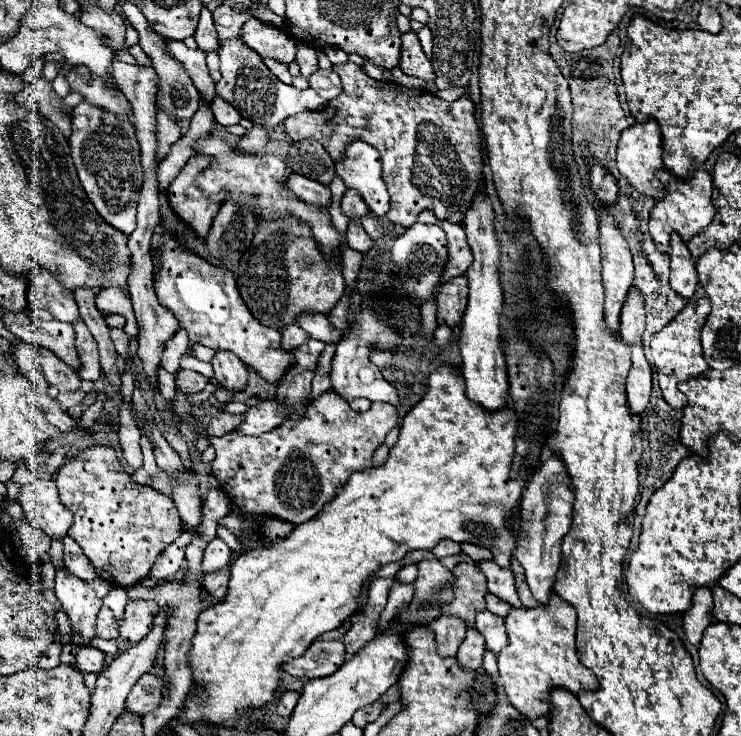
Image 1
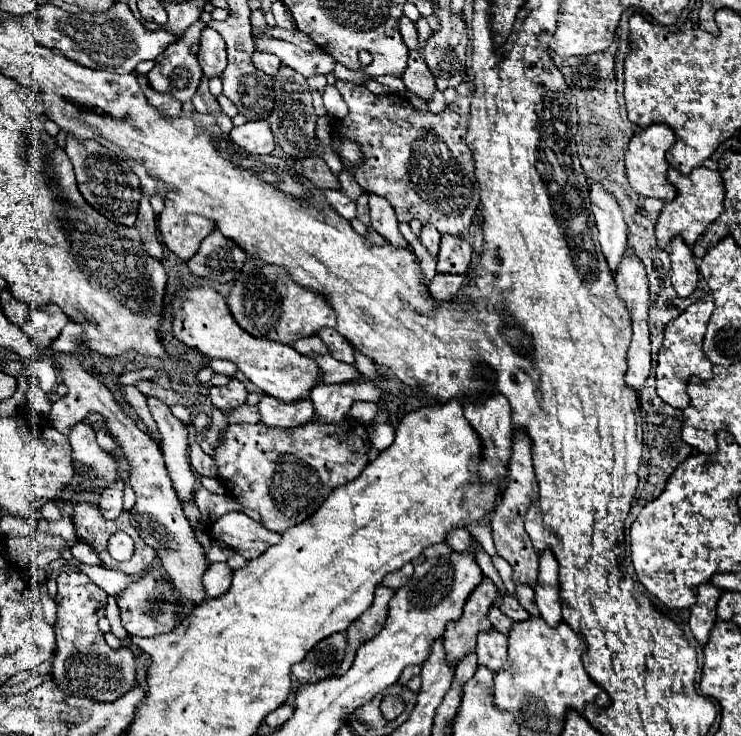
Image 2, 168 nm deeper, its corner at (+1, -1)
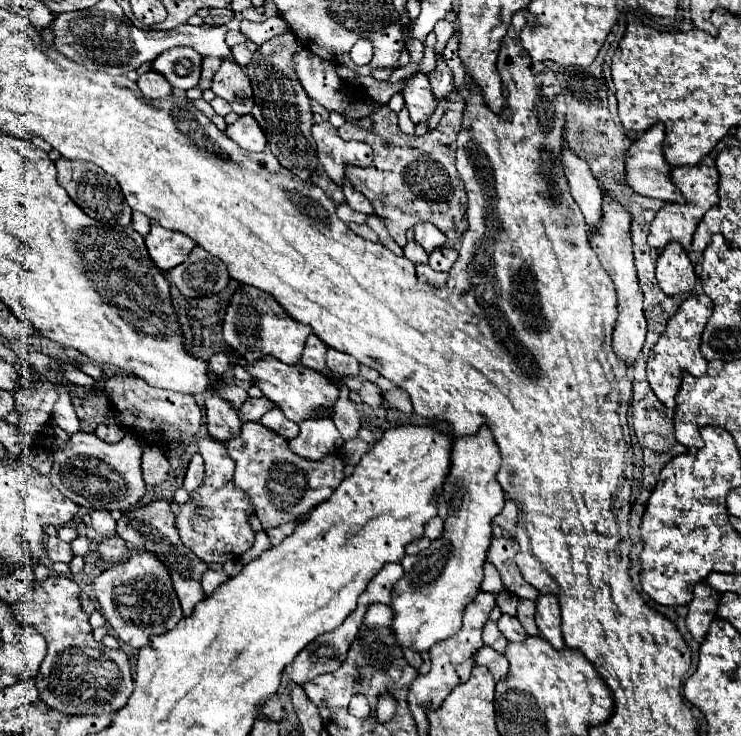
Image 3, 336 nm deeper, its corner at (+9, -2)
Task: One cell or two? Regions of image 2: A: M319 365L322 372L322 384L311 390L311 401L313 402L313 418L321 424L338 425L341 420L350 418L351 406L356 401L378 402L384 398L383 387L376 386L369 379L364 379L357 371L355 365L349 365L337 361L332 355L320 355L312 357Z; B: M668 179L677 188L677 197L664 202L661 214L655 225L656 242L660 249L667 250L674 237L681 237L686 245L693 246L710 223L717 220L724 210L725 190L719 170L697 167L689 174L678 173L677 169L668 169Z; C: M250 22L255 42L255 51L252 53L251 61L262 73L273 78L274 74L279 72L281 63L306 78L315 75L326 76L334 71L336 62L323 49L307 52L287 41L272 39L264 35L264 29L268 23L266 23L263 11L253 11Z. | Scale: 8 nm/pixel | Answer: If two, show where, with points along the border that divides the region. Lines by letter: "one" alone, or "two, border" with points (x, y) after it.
A: two, border (361, 376), (355, 381), (322, 384)
B: one
C: two, border (255, 48), (272, 52), (281, 62)

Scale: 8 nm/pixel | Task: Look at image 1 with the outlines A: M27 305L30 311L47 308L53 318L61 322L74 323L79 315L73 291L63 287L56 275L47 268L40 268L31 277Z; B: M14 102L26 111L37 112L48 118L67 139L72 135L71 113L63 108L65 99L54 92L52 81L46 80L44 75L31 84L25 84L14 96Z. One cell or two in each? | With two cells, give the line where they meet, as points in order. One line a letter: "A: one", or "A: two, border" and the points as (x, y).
A: one
B: one

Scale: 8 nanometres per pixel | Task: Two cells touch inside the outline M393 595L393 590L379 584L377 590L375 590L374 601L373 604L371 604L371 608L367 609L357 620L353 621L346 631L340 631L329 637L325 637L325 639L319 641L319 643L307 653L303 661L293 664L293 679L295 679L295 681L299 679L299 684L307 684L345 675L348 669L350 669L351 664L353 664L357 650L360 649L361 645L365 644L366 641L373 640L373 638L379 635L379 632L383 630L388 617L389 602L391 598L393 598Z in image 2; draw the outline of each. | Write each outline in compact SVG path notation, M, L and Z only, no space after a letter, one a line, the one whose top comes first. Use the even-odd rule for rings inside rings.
M380 584L377 586L371 608L367 609L357 620L353 621L346 630L348 653L333 677L345 675L351 664L353 664L357 650L360 649L361 645L365 644L366 641L373 640L383 630L388 617L389 602L393 595L394 591L390 588L385 588L385 586Z
M340 631L319 641L305 659L292 665L292 677L299 684L332 678L348 653L347 632Z

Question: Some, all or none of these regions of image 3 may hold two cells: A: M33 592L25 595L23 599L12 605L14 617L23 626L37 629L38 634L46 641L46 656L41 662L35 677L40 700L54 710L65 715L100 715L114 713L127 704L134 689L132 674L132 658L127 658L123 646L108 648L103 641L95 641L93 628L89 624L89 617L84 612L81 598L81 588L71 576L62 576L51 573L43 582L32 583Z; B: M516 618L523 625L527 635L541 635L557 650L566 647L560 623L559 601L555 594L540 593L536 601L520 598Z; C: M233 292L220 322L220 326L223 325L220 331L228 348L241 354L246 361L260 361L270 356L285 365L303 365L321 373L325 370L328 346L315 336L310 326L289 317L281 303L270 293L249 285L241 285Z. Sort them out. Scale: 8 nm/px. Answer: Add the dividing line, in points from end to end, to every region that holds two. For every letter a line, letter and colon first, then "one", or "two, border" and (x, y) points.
A: one
B: two, border (536, 601), (533, 619), (540, 634)
C: two, border (312, 333), (306, 338), (299, 359), (300, 364)

